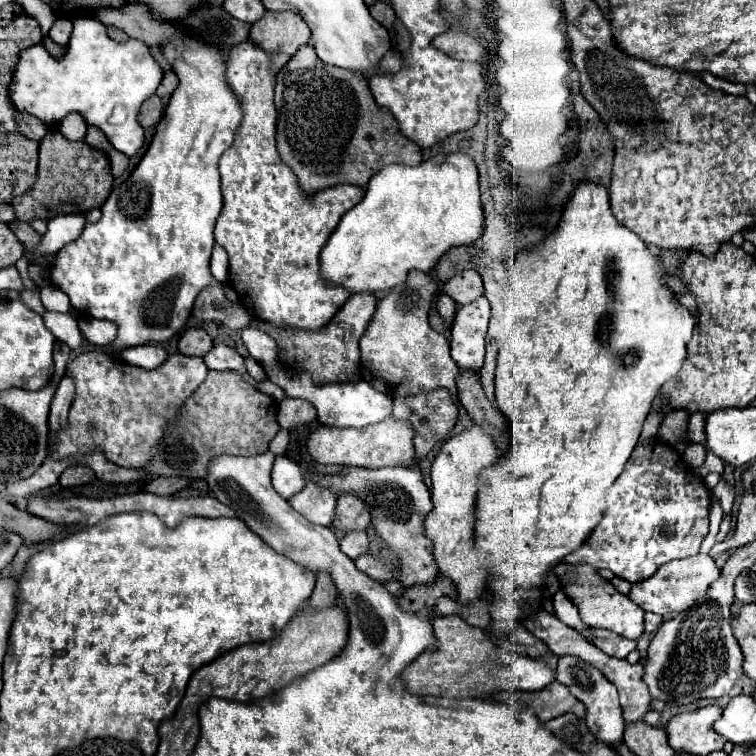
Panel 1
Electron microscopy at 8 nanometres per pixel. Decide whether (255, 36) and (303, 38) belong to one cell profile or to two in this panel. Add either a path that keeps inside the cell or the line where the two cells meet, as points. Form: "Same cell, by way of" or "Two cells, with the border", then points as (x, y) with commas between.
Same cell, by way of (279, 38)

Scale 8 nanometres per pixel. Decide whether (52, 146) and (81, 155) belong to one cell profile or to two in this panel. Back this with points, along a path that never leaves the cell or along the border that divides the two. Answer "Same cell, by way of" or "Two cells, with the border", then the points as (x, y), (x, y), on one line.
Same cell, by way of (66, 153)

